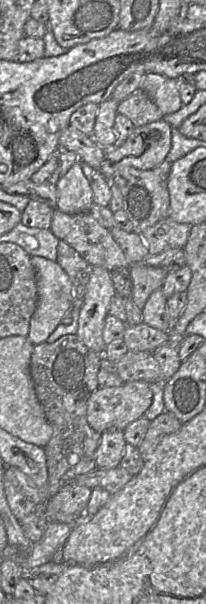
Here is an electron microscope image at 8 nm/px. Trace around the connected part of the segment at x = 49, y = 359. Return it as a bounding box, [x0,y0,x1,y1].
[30,335,102,482]

